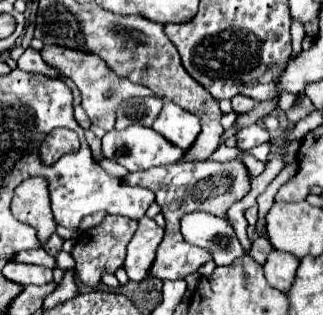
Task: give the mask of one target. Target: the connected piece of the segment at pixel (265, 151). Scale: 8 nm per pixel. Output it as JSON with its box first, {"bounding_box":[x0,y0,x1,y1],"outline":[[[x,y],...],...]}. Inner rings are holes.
{"bounding_box":[241,142,272,163],"outline":[[[267,142],[260,146],[254,147],[250,150],[243,150],[241,151],[241,157],[250,154],[254,156],[256,159],[262,161],[263,163],[267,163],[267,156],[270,152],[270,147],[272,146],[271,142]]]}

